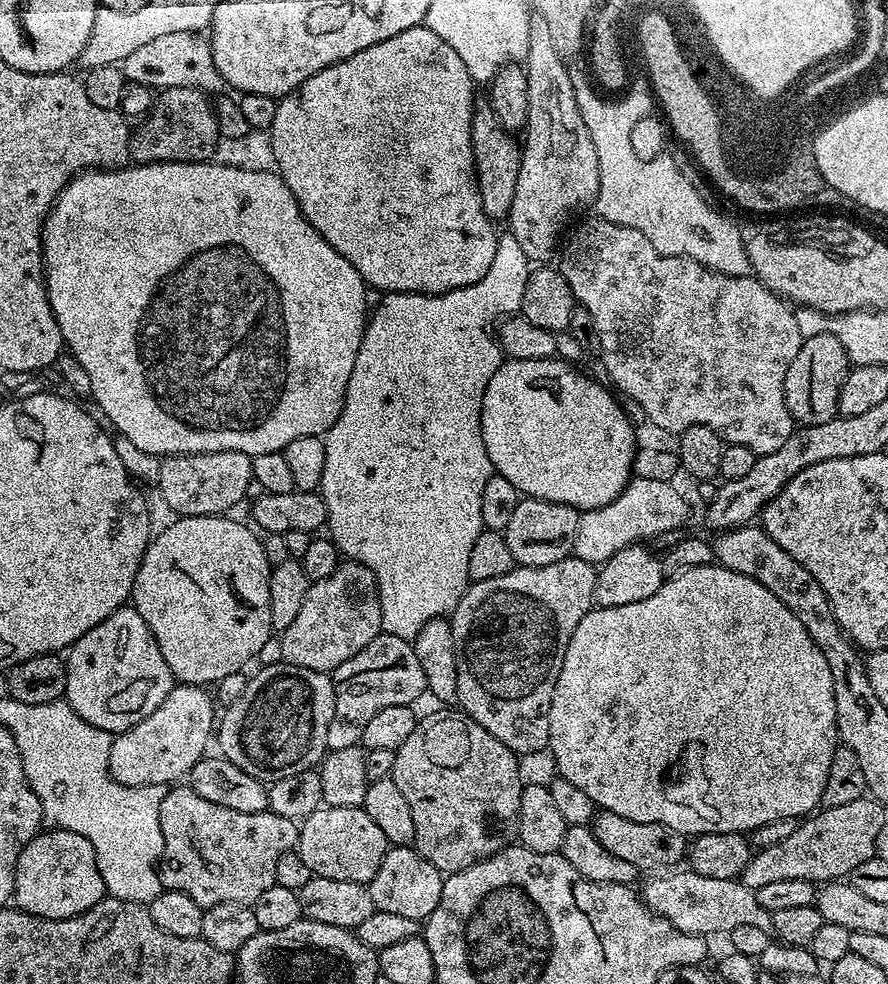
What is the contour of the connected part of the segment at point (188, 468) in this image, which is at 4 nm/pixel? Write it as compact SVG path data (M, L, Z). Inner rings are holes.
M199 452L165 456L160 462L158 491L177 517L219 516L231 513L235 504L245 503L246 486L252 477L252 457L241 452Z

